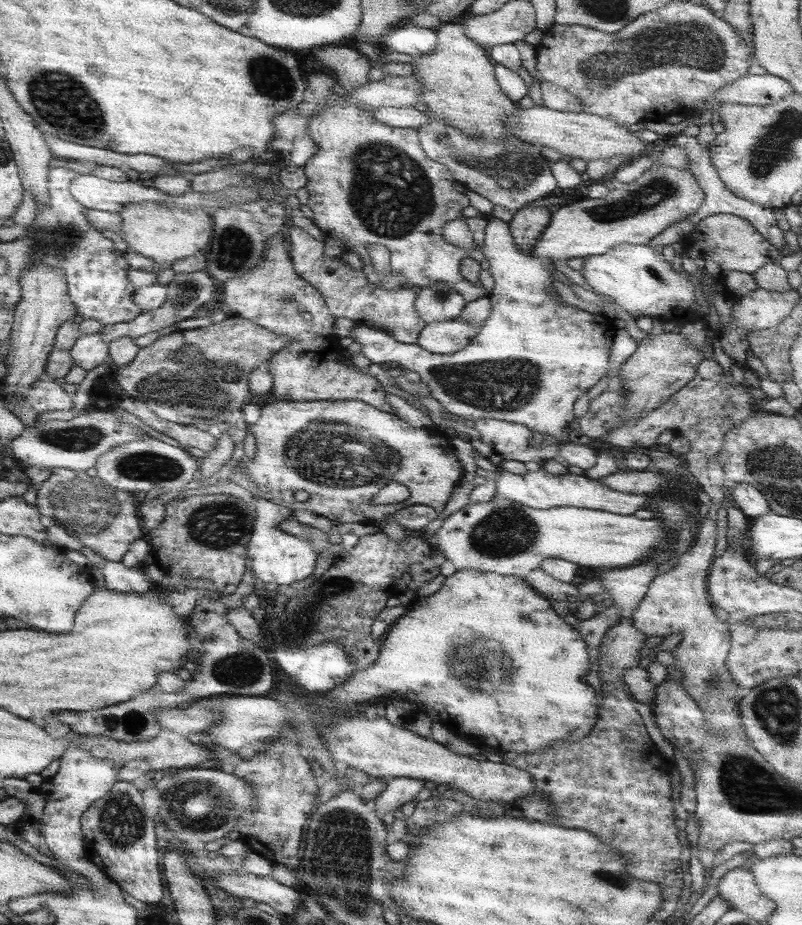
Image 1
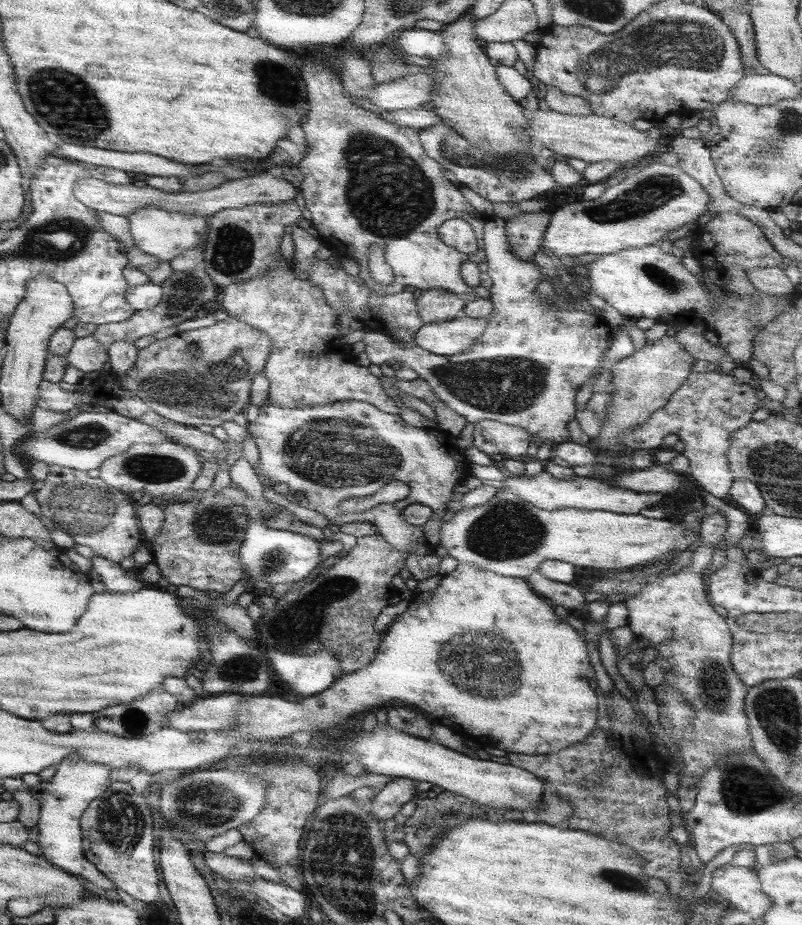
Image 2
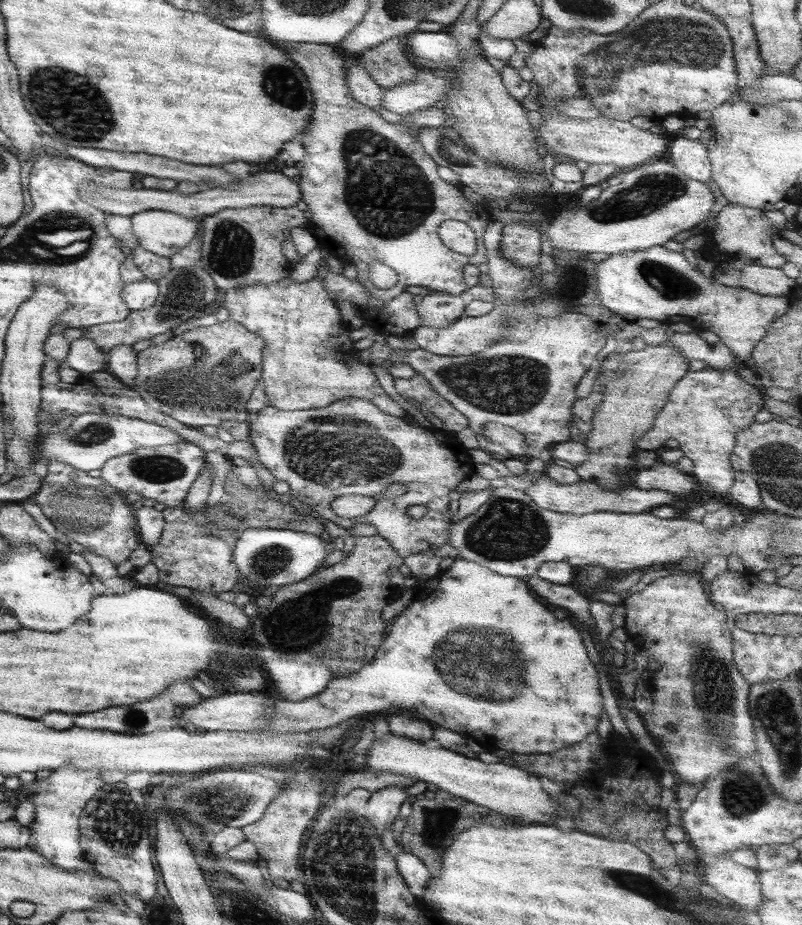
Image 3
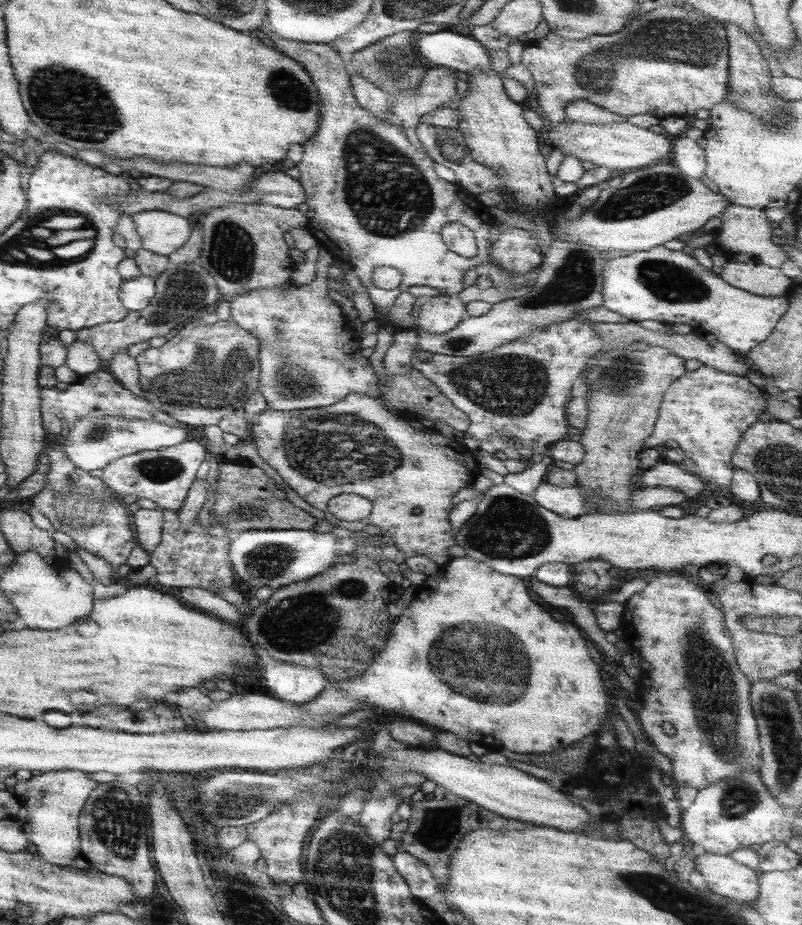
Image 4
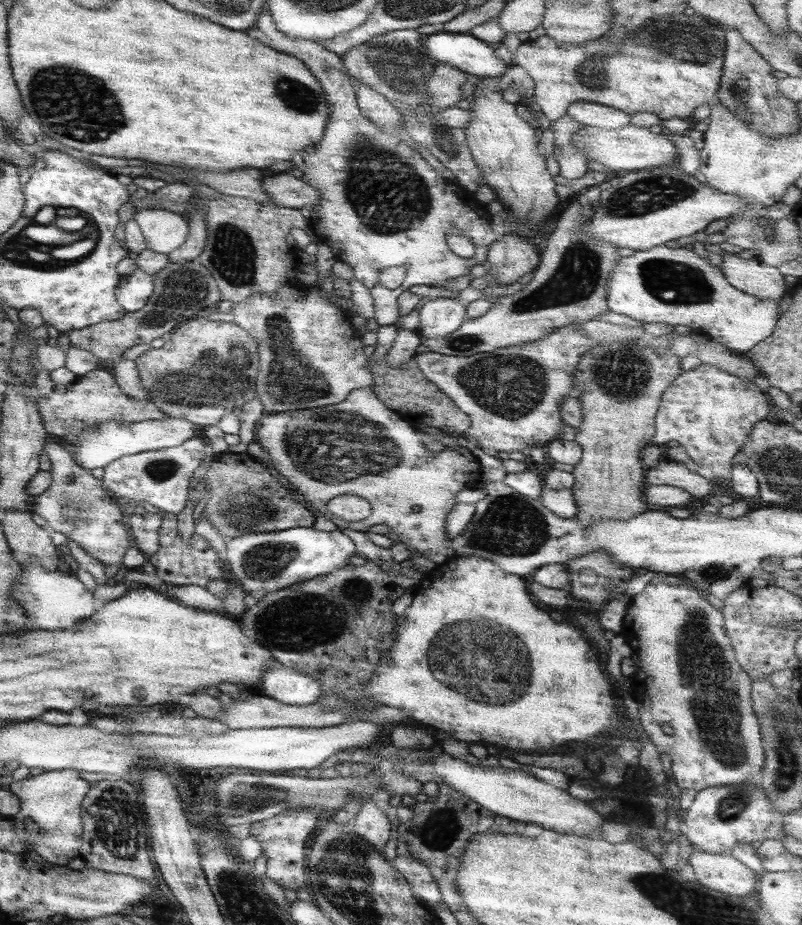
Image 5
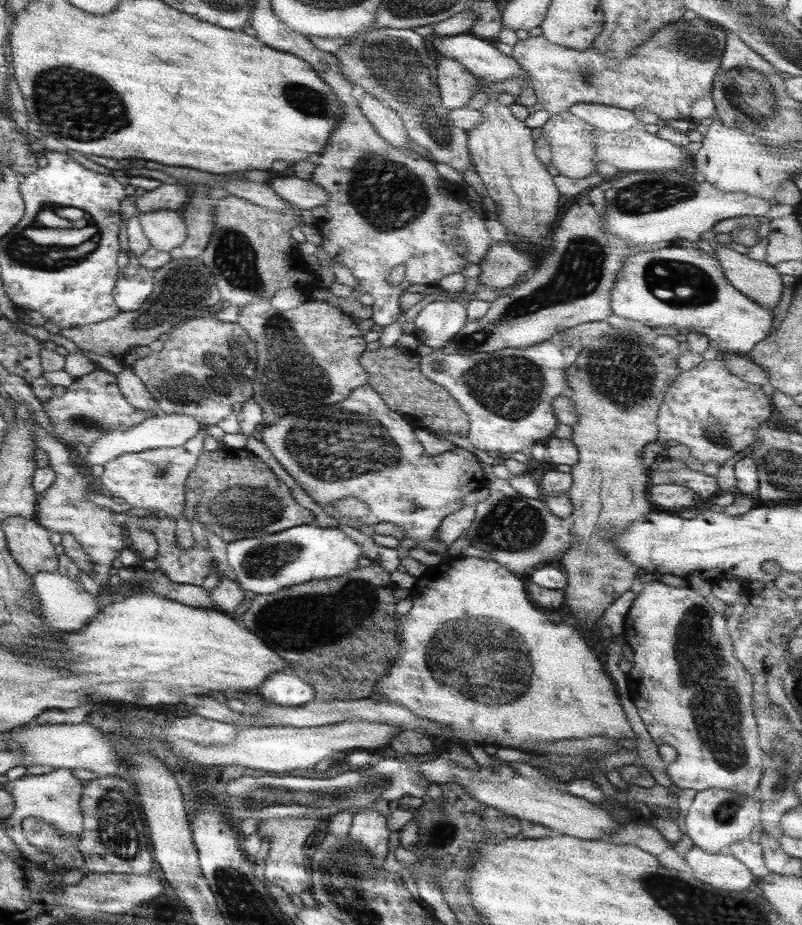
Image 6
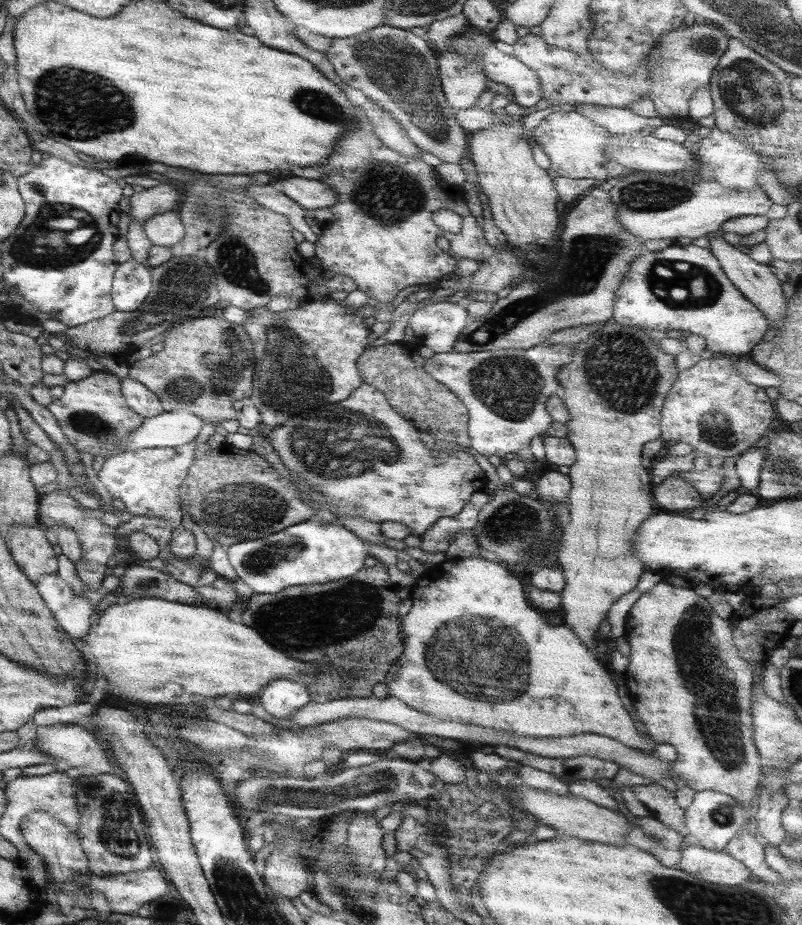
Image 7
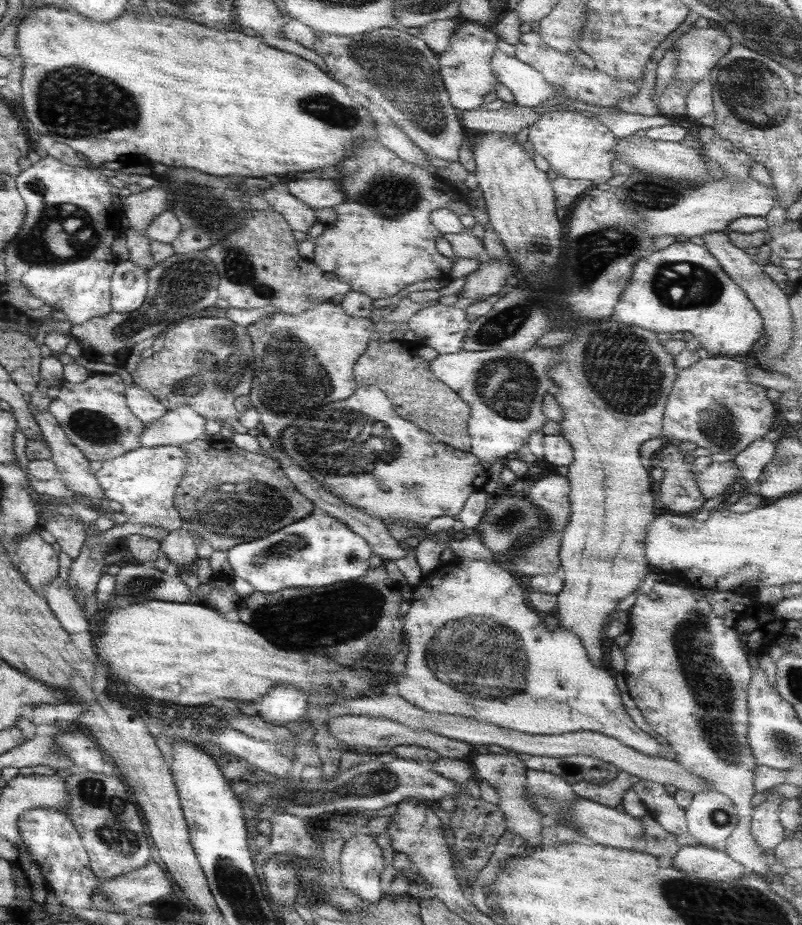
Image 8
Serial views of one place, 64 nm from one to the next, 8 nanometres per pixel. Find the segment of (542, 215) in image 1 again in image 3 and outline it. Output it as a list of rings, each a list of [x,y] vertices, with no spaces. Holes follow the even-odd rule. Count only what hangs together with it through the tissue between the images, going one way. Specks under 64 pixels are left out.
[[[512,223],[504,225],[499,251],[512,265],[520,269],[534,270],[540,262],[542,238],[536,227]]]

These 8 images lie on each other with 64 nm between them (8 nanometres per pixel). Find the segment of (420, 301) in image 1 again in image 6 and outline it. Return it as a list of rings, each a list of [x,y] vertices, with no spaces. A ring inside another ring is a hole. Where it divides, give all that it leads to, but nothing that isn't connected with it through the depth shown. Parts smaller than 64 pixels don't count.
[[[441,297],[418,312],[413,320],[413,335],[422,346],[440,351],[467,321],[467,308],[460,300],[447,301]]]

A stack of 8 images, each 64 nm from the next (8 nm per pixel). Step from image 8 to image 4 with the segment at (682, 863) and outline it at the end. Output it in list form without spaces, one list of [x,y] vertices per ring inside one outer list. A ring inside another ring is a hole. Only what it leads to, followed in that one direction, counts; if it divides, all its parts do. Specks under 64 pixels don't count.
[[[700,851],[695,853],[694,864],[714,894],[754,904],[759,891],[759,872],[736,862],[730,855]]]

